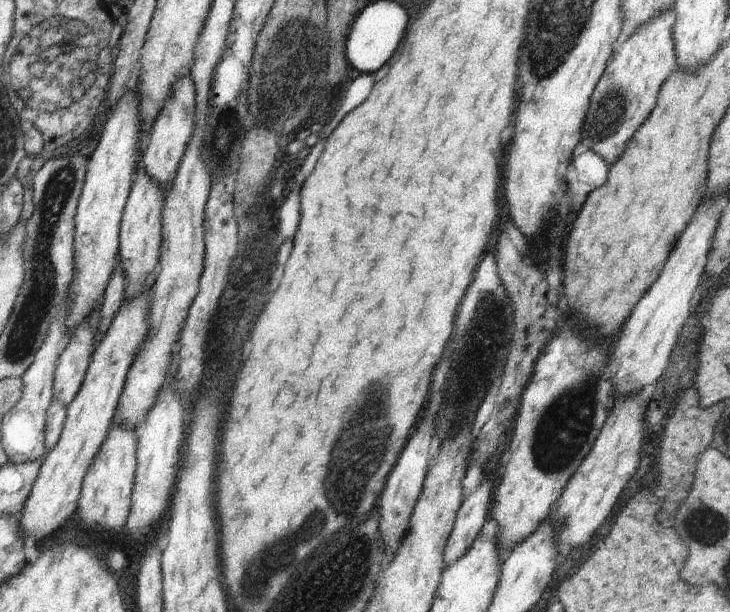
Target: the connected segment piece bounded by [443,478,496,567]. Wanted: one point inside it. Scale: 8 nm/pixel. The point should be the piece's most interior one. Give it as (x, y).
(472, 514)

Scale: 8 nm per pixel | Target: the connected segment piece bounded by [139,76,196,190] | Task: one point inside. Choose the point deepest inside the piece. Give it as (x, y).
(167, 141)

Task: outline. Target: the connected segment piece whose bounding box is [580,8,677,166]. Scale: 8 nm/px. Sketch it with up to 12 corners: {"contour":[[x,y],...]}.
{"contour":[[674,9],[611,56],[580,143],[608,166],[677,69]]}

